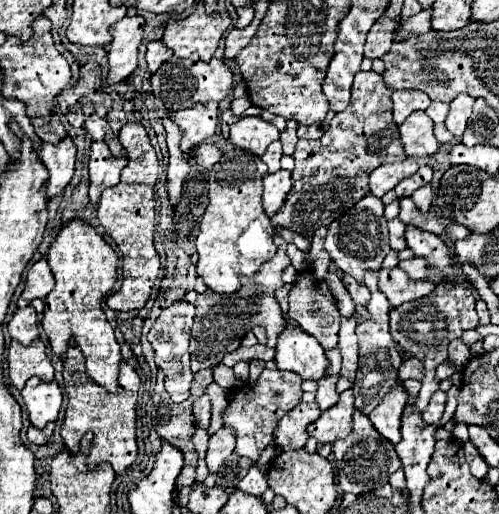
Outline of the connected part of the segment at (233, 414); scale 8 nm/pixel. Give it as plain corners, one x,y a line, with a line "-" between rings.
263,370
259,380
253,384
243,384
233,390
229,390
229,404
223,410
223,426
229,426
235,432
237,448
235,454
247,456
251,460
257,460
265,446
271,444
273,430
289,410
293,410
301,402
301,378
295,372
287,370

